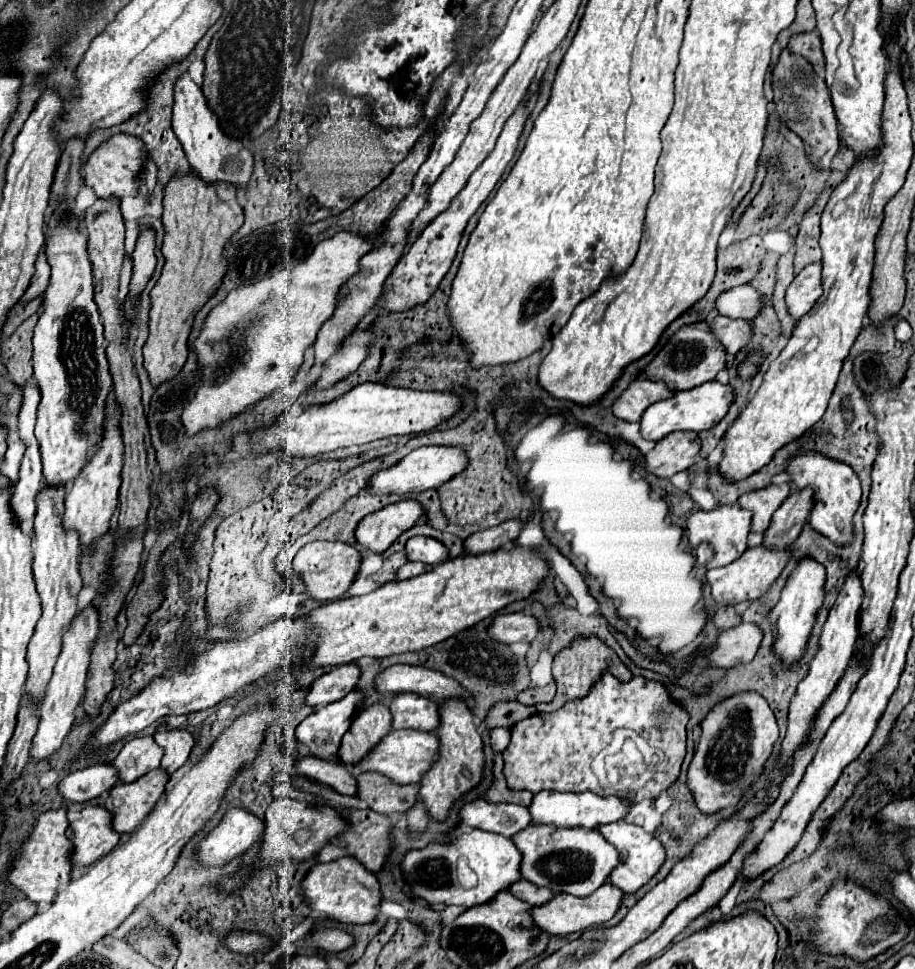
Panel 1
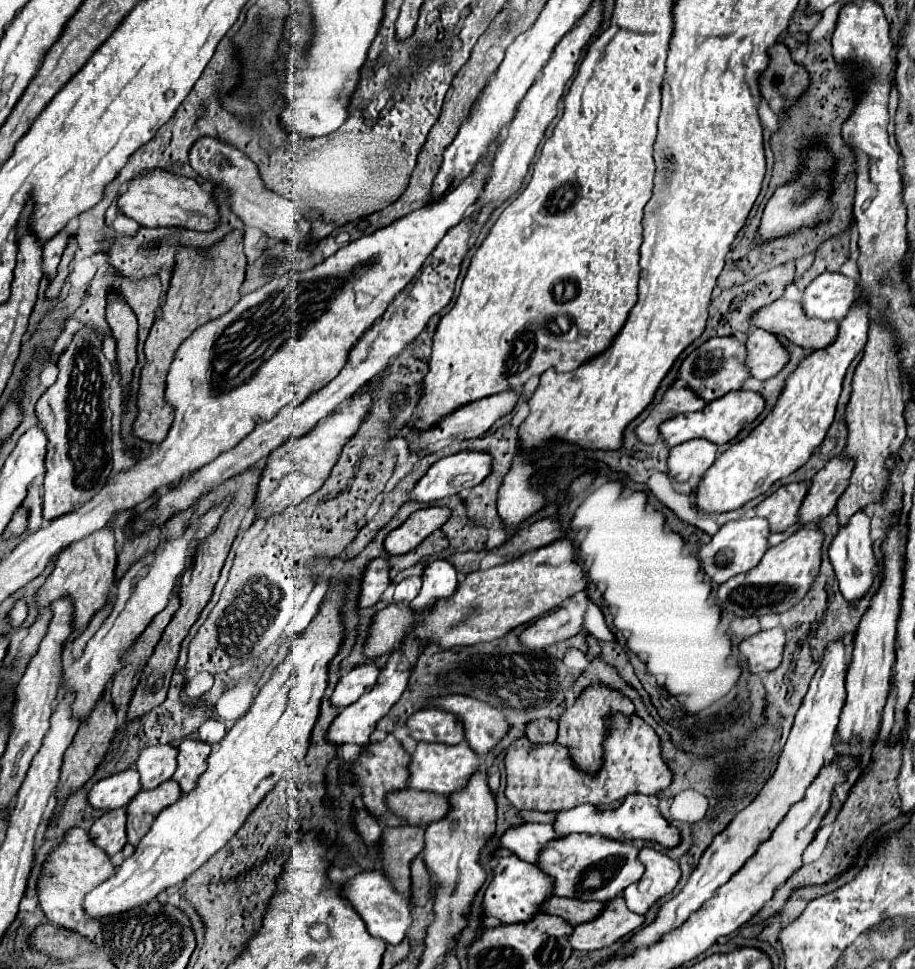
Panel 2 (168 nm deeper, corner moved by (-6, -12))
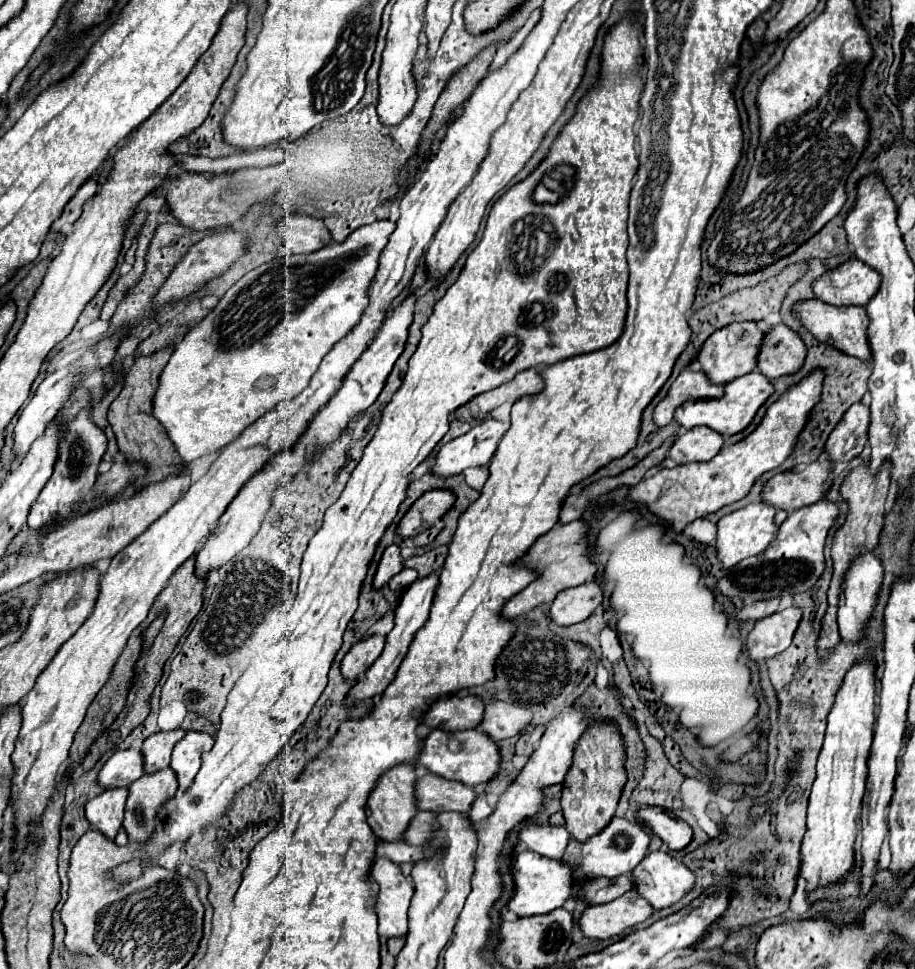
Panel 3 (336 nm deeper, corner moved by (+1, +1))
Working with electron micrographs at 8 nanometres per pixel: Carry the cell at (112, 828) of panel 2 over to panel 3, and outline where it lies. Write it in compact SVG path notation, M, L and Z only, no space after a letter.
M128 788L104 790L100 796L92 798L86 804L86 818L88 818L88 822L96 830L100 830L106 838L114 840L116 832L122 826L126 798L128 798Z

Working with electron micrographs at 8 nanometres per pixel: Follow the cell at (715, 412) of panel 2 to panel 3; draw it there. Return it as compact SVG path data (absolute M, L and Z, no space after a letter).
M758 370L732 380L730 384L726 384L726 394L722 398L712 398L712 400L698 400L698 402L686 402L684 406L680 406L676 410L676 422L680 426L684 426L684 430L696 428L696 426L708 426L712 430L716 430L722 436L732 436L742 432L744 428L750 426L750 422L754 420L758 408L768 400L768 396L774 392L772 382Z

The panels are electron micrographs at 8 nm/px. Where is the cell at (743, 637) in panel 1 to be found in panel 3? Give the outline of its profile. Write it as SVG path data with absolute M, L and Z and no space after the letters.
M786 608L772 616L758 620L754 630L748 634L748 652L752 660L768 660L784 652L792 644L792 636L802 620L800 608Z

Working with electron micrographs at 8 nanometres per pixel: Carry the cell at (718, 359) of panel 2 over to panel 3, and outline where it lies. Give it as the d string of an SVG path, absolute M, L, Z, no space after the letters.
M738 322L730 324L722 330L716 330L702 346L698 354L698 362L702 364L702 370L708 374L712 384L728 384L744 374L750 374L756 368L756 356L760 352L760 344L764 340L766 332L762 332L756 322Z

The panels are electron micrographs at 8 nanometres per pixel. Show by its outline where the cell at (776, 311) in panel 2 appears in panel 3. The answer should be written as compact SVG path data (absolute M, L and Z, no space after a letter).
M806 300L794 306L794 314L802 318L804 326L824 344L830 344L838 350L842 350L848 356L860 358L862 362L872 362L872 350L868 348L868 338L866 338L866 328L868 328L868 316L866 310L860 306L848 306L848 308L838 308L830 306L822 300Z

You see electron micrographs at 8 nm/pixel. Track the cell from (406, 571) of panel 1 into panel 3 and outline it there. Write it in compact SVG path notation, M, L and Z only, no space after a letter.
M404 568L402 572L398 572L398 574L388 582L388 586L390 586L390 590L400 592L400 590L406 590L416 578L418 578L418 572L416 572L414 568Z

